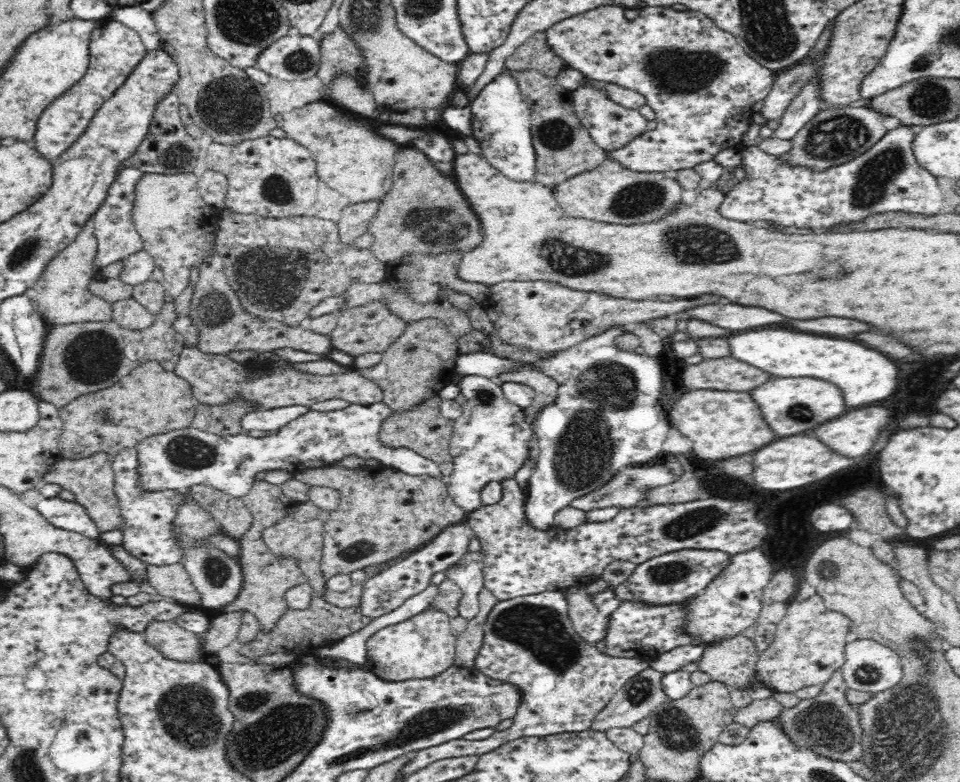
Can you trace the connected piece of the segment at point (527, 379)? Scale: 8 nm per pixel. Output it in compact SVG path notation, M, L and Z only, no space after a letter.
M520 370L514 374L504 374L500 376L498 382L516 382L535 390L535 399L528 408L525 418L530 424L535 415L538 415L545 406L551 405L557 398L558 383L537 370Z

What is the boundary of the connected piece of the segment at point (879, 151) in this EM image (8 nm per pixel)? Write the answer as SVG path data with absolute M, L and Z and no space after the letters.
M901 124L888 130L864 154L844 164L830 166L826 170L814 170L811 166L794 166L780 156L762 151L758 145L746 146L740 151L744 178L725 194L724 200L718 206L718 213L724 218L738 222L759 225L762 222L772 223L789 231L795 229L796 232L812 233L852 232L852 224L861 223L864 219L885 212L926 216L938 214L944 204L944 193L938 185L938 178L916 160L913 153L915 136L913 125Z

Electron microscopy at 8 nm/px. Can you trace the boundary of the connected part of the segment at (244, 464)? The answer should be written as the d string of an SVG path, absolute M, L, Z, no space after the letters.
M382 402L351 404L330 412L308 411L285 424L278 433L261 438L252 437L248 433L218 436L192 427L151 436L137 444L141 488L158 491L175 488L186 491L192 484L204 484L241 498L252 490L257 472L281 468L296 474L327 467L346 456L358 456L366 460L374 458L384 466L407 475L426 475L446 482L446 476L433 460L407 448L390 448L380 443L378 432L382 420L393 413Z

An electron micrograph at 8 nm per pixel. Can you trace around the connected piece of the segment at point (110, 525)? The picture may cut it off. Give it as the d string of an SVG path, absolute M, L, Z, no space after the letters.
M97 452L80 460L62 458L43 476L42 481L43 483L59 484L62 488L73 492L76 495L76 501L86 508L86 513L91 520L94 520L101 533L113 531L123 522L121 508L113 489L113 460L114 456L106 452Z

